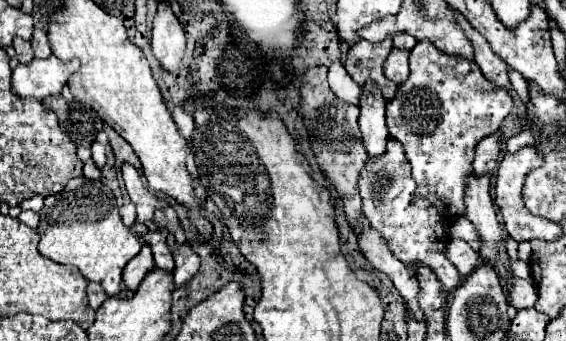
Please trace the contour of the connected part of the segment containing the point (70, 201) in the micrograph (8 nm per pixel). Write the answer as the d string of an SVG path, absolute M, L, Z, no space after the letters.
M74 178L66 184L64 192L44 200L40 218L38 250L42 256L58 264L76 266L86 280L102 284L108 296L120 294L122 270L140 252L142 240L124 226L116 198L108 186L100 180Z

